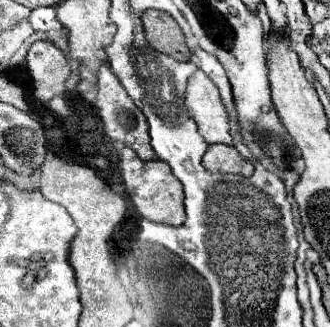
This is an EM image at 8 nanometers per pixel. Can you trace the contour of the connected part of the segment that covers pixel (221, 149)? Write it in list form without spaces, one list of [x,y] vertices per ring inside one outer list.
[[[214,143],[208,147],[208,151],[204,153],[202,165],[210,171],[220,171],[220,173],[240,173],[240,175],[252,175],[254,165],[252,161],[244,159],[236,147],[232,145],[222,145],[222,143]]]

